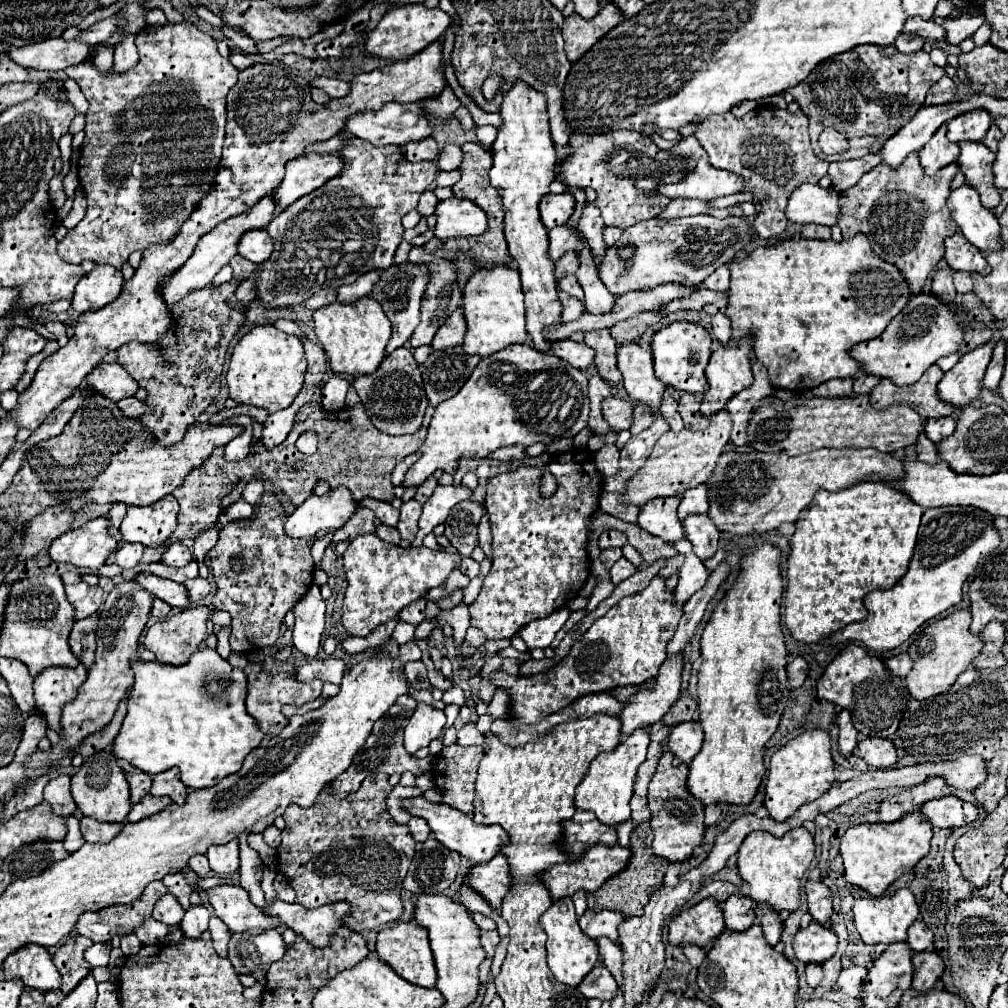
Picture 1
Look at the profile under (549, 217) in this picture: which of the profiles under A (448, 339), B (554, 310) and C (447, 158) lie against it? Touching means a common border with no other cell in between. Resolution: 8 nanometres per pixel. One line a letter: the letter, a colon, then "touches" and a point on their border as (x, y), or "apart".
A: apart
B: touches (539, 212)
C: apart

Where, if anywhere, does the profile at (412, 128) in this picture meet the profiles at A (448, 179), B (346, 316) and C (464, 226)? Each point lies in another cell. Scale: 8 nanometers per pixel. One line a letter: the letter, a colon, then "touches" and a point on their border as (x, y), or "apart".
A: apart
B: apart
C: apart

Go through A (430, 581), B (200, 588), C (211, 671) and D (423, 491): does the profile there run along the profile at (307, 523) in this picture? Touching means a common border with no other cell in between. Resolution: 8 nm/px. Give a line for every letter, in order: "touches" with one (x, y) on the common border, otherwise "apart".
A: apart
B: apart
C: apart
D: apart

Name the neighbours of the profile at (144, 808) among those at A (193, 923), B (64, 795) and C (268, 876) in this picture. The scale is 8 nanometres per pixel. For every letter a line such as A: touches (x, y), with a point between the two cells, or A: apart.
A: apart
B: apart
C: apart

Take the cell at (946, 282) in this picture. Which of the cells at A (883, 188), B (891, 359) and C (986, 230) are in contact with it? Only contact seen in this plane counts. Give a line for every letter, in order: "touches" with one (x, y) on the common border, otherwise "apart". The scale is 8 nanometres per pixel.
A: touches (937, 265)
B: touches (943, 298)
C: apart

